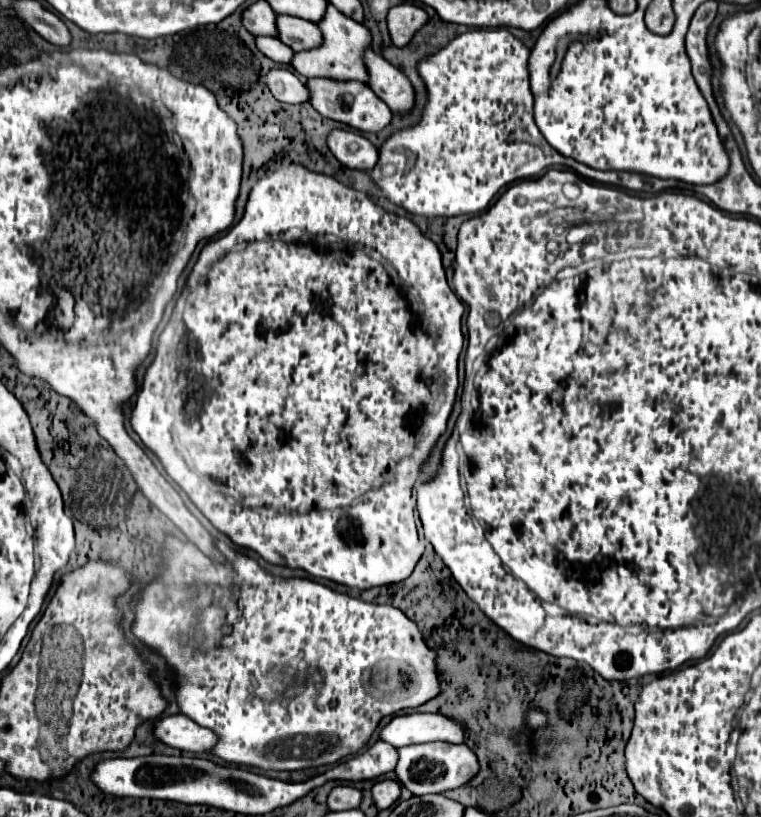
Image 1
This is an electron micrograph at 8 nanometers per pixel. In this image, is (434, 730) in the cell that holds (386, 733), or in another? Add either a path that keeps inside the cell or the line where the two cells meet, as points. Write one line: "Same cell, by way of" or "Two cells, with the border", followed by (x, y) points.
Same cell, by way of (410, 731)

